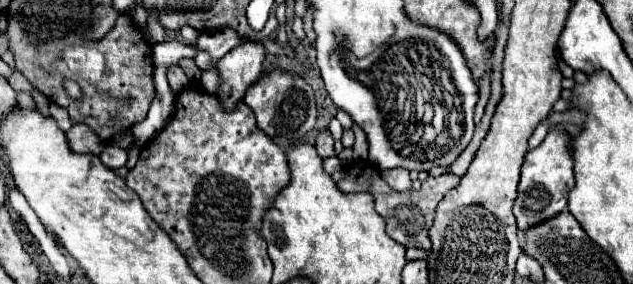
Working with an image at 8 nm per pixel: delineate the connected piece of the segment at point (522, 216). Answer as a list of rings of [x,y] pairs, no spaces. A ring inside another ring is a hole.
[[[549,131],[545,141],[527,153],[523,169],[521,169],[521,183],[519,193],[513,205],[513,215],[517,219],[519,231],[527,231],[529,227],[541,225],[567,207],[567,195],[575,185],[573,177],[573,157],[569,147],[569,135],[565,131]]]

